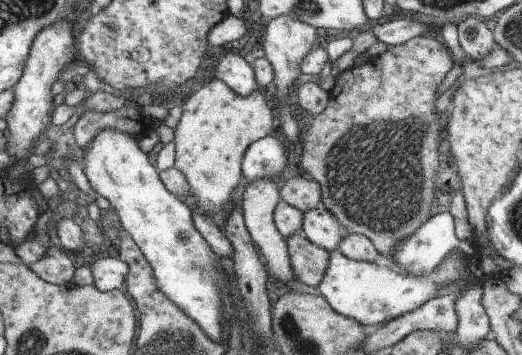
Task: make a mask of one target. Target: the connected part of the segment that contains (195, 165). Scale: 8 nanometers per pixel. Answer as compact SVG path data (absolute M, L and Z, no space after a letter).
M208 76L206 81L203 82L193 94L191 94L187 98L183 98L179 101L182 112L181 116L179 118L179 121L174 128L174 166L177 168L177 170L181 171L186 178L186 182L189 185L190 191L191 191L191 197L188 202L188 204L191 206L193 210L197 210L198 212L201 212L202 214L205 214L210 217L211 212L219 212L221 208L223 208L224 212L231 212L231 204L233 204L234 201L237 201L238 199L231 197L231 192L233 192L233 188L237 186L237 183L239 182L241 176L242 170L240 169L240 162L242 159L242 154L245 148L251 144L254 140L257 140L258 138L261 138L262 136L268 135L269 132L271 132L271 128L273 128L273 117L274 112L273 108L269 107L268 102L263 99L263 95L261 91L251 91L249 94L246 95L238 95L233 92L225 83L222 83L219 79L213 78Z

